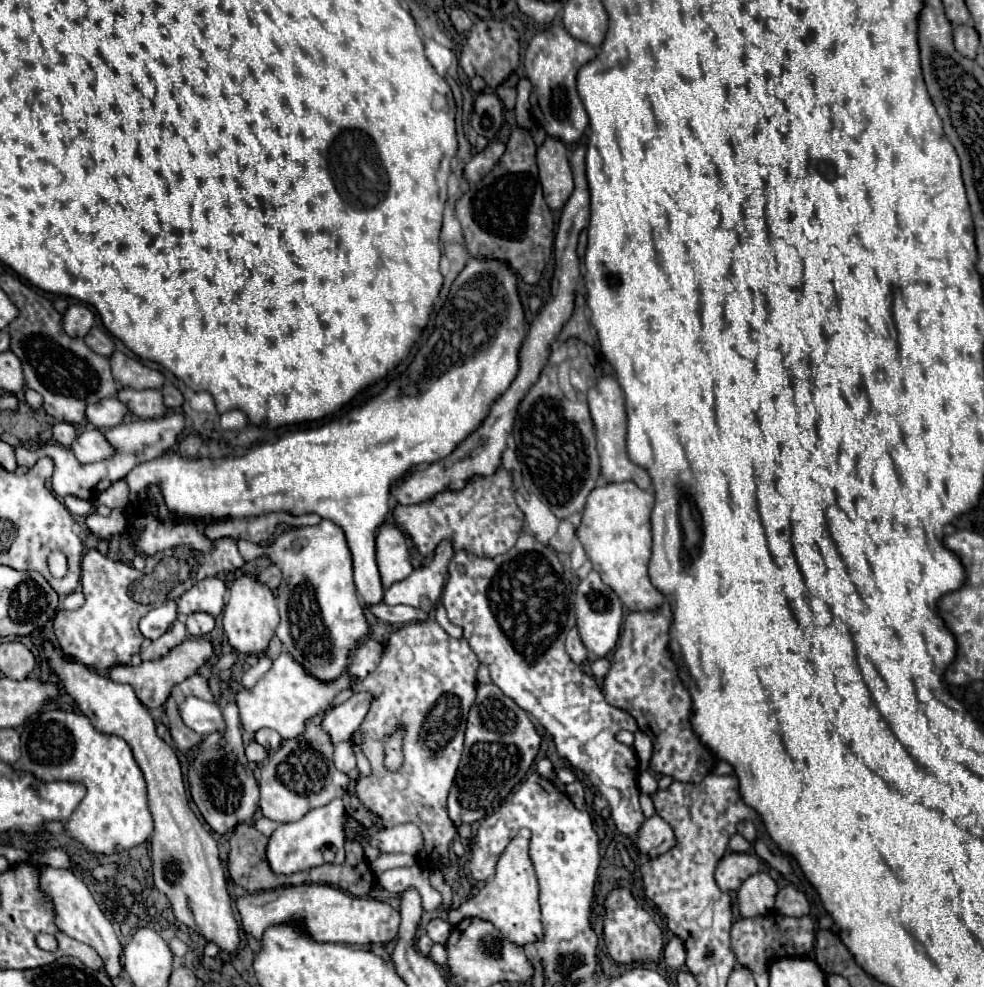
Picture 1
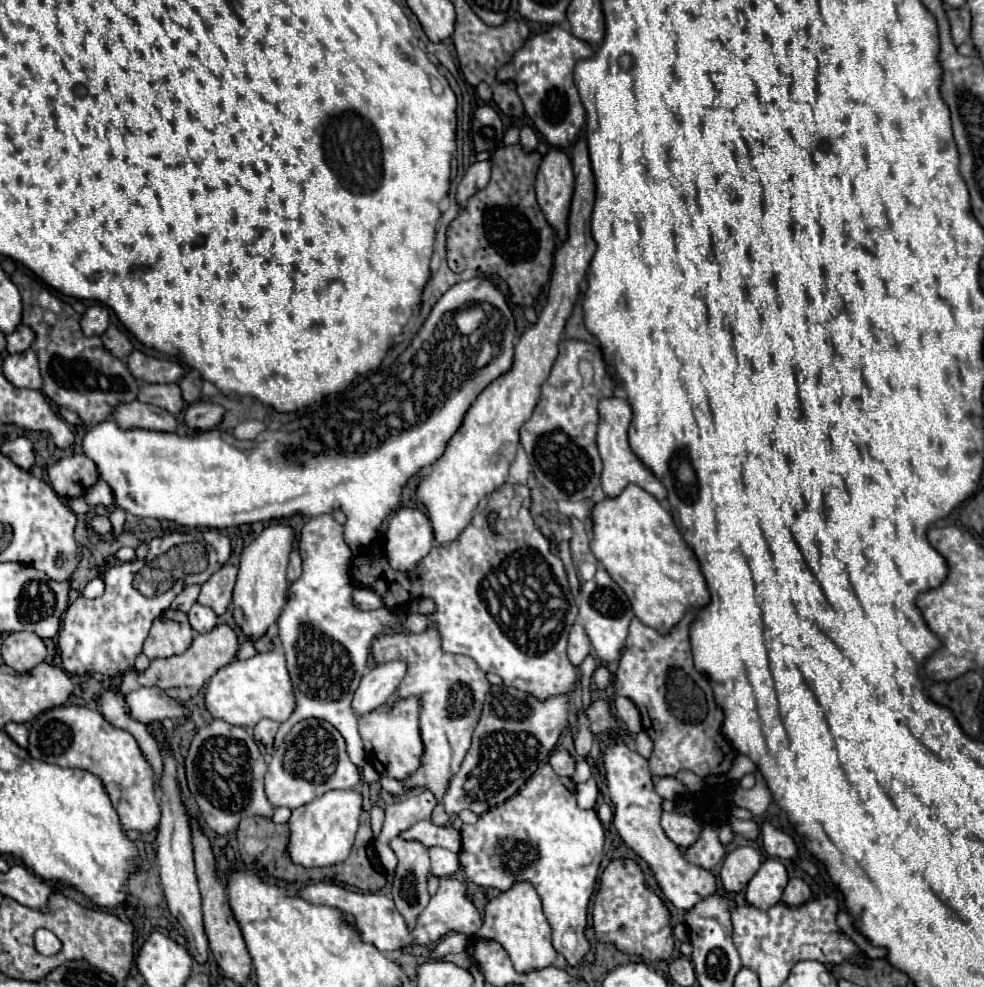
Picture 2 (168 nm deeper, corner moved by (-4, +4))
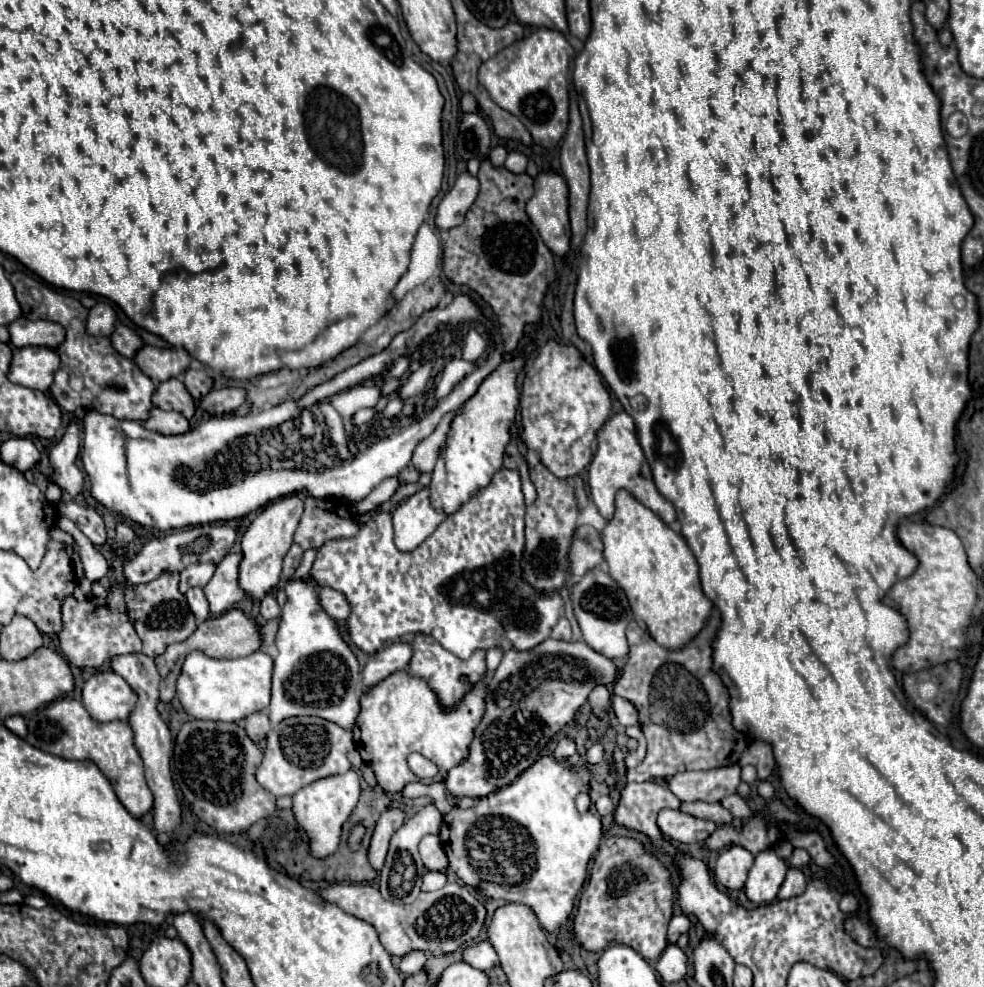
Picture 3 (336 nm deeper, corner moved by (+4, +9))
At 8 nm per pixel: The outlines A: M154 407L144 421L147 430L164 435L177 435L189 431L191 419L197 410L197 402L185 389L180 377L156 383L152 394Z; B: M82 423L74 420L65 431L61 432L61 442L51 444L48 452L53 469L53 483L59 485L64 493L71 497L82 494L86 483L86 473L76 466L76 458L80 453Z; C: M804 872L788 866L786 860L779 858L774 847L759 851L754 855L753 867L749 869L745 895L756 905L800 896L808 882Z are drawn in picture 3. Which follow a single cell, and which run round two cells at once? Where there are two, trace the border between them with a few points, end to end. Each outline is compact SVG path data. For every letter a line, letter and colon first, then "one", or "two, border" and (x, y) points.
A: two, border (154, 406), (156, 405), (165, 410), (178, 411), (188, 419)
B: one
C: two, border (789, 866), (786, 869), (785, 877), (778, 889), (776, 898)

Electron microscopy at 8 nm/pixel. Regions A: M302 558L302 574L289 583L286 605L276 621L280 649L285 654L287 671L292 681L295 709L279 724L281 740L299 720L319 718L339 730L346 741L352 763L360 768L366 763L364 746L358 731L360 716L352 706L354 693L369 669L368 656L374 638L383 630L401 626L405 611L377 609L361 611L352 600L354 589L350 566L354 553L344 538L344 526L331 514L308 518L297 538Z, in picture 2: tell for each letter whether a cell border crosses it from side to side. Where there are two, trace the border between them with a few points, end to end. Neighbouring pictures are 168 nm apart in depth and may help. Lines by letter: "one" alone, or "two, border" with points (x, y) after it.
A: one

